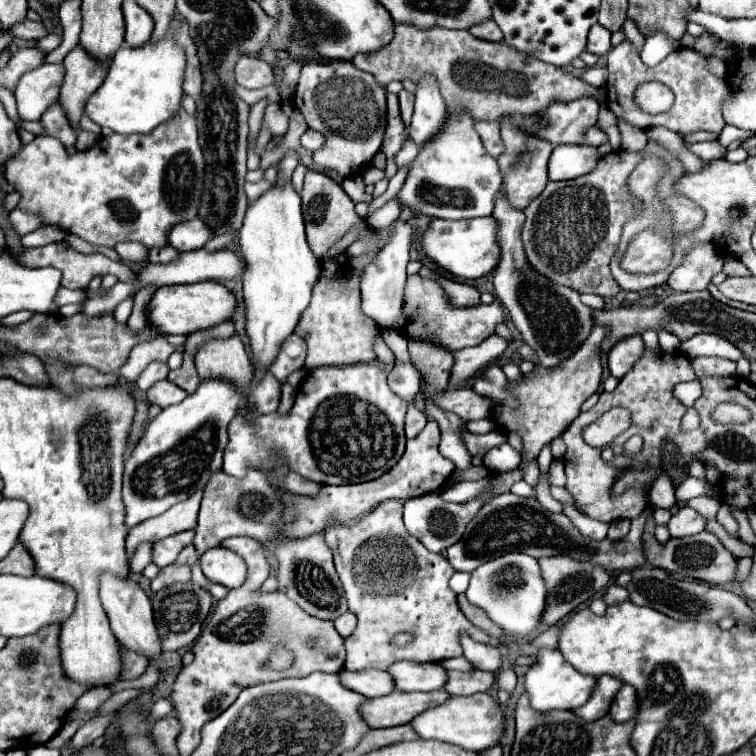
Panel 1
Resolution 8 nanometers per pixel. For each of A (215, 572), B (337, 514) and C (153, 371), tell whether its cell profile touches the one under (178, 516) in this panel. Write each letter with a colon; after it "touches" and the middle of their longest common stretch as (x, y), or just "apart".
A: apart
B: touches (199, 508)
C: apart

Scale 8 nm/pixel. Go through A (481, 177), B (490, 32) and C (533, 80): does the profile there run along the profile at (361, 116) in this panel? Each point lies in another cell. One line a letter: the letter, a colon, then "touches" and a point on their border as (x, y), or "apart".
A: apart
B: apart
C: touches (368, 72)

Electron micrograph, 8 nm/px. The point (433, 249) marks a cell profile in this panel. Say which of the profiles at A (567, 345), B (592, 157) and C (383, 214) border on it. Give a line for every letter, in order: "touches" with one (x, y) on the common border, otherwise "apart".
A: touches (495, 242)
B: apart
C: apart

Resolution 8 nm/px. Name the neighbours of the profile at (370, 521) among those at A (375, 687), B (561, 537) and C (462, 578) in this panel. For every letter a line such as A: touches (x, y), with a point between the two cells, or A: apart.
A: touches (366, 669)
B: touches (449, 562)
C: touches (450, 586)

